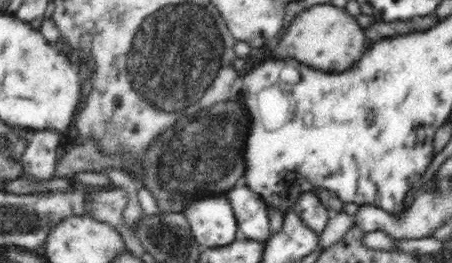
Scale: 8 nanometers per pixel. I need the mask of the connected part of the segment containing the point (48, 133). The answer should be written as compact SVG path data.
M50 128L35 131L30 135L20 159L25 180L44 182L56 177L54 168L56 168L56 148L60 142L60 135L59 131Z

